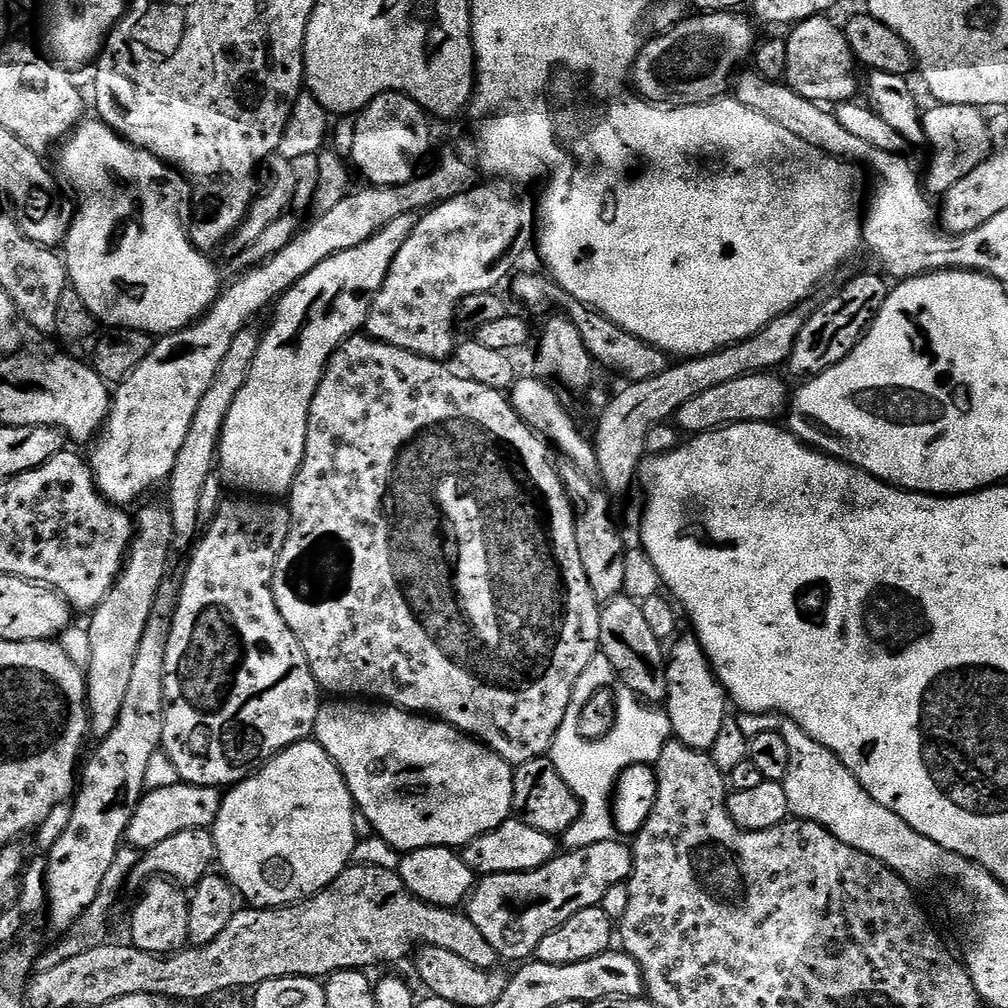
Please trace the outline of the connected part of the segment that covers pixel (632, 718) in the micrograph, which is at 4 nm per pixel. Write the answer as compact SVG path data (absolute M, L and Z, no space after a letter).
M622 690L619 723L608 739L596 744L585 744L576 734L578 710L573 706L566 710L566 718L558 730L550 749L553 766L562 774L562 782L580 799L580 816L562 834L565 849L594 846L594 842L613 839L616 832L613 820L613 793L617 780L628 767L635 764L655 765L669 740L673 739L673 726L667 711L640 699L634 690Z

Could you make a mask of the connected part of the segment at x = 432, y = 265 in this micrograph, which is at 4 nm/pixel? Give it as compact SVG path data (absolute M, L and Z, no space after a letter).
M477 183L468 191L458 193L453 200L427 209L417 219L410 238L402 242L402 250L393 258L386 282L368 311L366 332L373 340L410 350L422 358L447 361L458 347L456 309L470 294L496 292L499 284L513 275L512 267L531 244L533 247L538 232L538 204L528 196L519 196L515 183L488 183L492 184Z

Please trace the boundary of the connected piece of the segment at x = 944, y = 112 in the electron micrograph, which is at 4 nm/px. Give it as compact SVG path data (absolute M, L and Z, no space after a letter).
M939 102L931 106L933 108L929 112L927 109L922 116L924 138L927 147L932 147L932 169L928 172L928 180L926 176L926 188L929 193L943 194L988 159L993 151L992 130L985 109Z

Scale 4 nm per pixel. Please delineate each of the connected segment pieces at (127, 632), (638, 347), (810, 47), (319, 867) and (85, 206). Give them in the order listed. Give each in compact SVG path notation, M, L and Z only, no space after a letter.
M152 504L134 516L134 535L128 559L124 561L124 571L116 580L115 587L95 612L91 613L86 630L90 634L92 654L86 669L88 682L88 714L90 732L93 737L103 738L114 730L118 714L122 714L122 701L134 671L138 642L150 622L158 590L169 579L168 559L174 556L172 549L172 514L167 507Z
M524 272L521 276L513 275L510 280L513 294L528 308L552 308L555 304L565 303L563 311L574 322L574 326L578 326L578 334L582 334L582 342L586 342L586 350L599 367L601 364L604 368L613 368L614 371L628 376L624 378L629 381L654 378L670 367L668 353L655 348L652 344L647 344L633 332L628 332L622 326L615 324L608 316L603 316L595 308L583 304L581 300L571 299L551 275L541 272Z
M827 15L811 16L808 20L803 20L801 24L795 25L790 34L787 33L788 41L788 62L786 64L786 74L784 80L789 88L794 88L796 93L807 100L815 100L825 106L841 104L844 101L851 101L856 95L856 68L858 61L852 54L852 50L844 37L843 27L834 21L828 20Z
M309 738L282 750L263 768L223 793L216 823L210 831L216 843L218 868L253 908L280 908L321 892L353 863L358 809L352 792L330 754Z
M99 118L81 120L78 127L73 130L72 135L59 145L59 152L60 157L56 160L56 168L54 164L55 175L65 189L68 187L76 195L72 229L68 232L66 241L66 249L68 248L66 267L71 287L78 294L82 294L82 302L86 302L86 306L95 314L101 325L111 326L112 328L133 328L139 332L149 333L156 338L167 336L169 332L177 332L195 324L219 300L222 283L220 284L219 270L204 257L207 255L197 248L190 239L188 227L194 220L194 197L188 181L171 164L164 163L163 160L158 159L146 150L136 148L129 140L122 139L113 128L102 123Z

